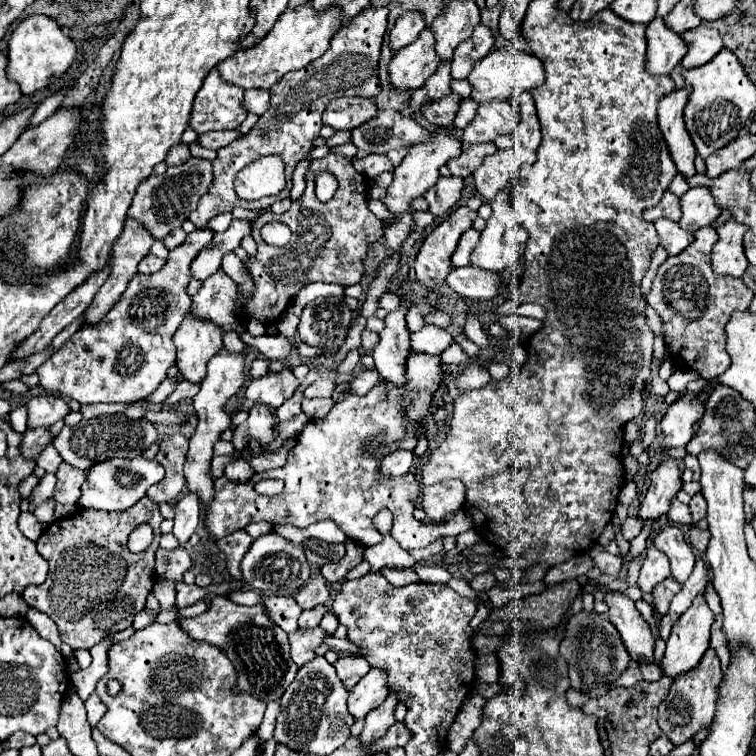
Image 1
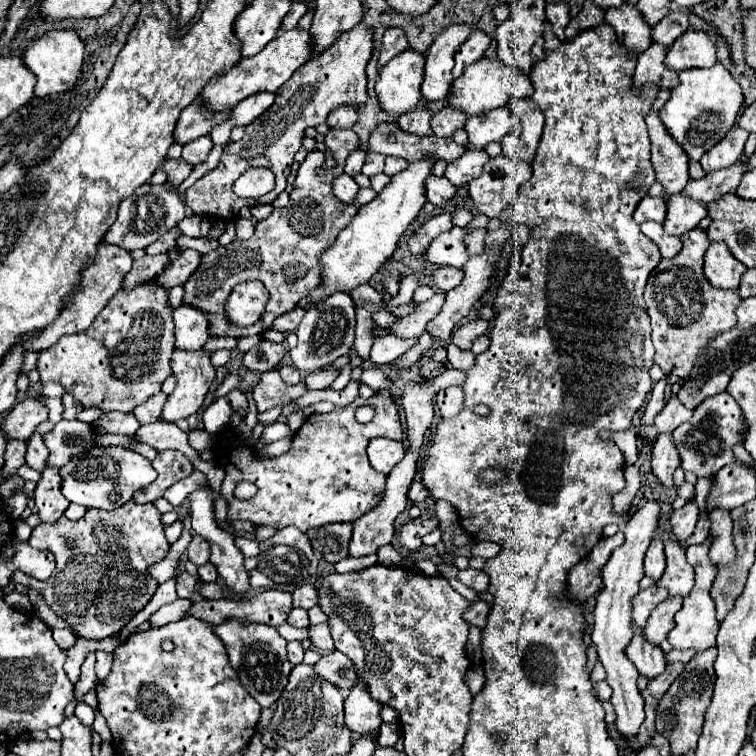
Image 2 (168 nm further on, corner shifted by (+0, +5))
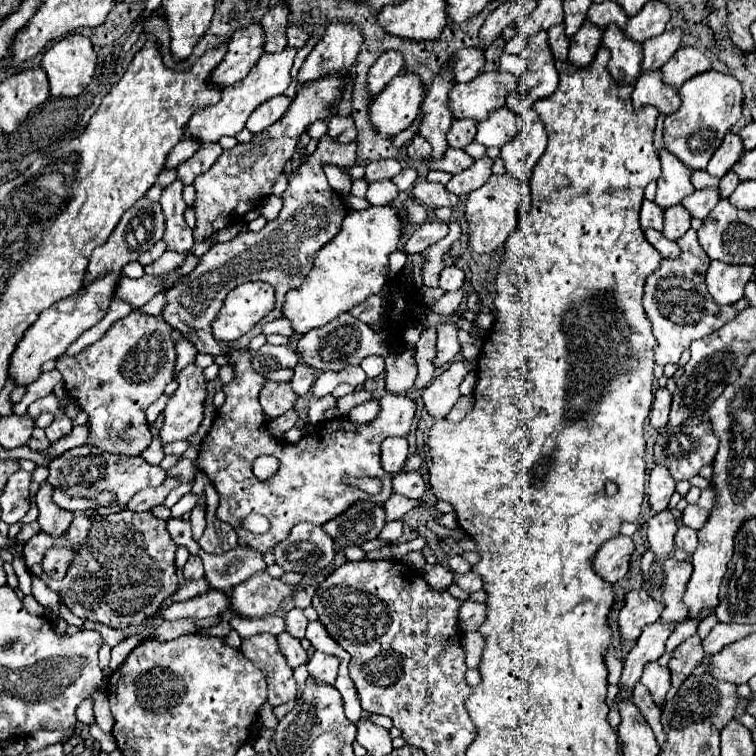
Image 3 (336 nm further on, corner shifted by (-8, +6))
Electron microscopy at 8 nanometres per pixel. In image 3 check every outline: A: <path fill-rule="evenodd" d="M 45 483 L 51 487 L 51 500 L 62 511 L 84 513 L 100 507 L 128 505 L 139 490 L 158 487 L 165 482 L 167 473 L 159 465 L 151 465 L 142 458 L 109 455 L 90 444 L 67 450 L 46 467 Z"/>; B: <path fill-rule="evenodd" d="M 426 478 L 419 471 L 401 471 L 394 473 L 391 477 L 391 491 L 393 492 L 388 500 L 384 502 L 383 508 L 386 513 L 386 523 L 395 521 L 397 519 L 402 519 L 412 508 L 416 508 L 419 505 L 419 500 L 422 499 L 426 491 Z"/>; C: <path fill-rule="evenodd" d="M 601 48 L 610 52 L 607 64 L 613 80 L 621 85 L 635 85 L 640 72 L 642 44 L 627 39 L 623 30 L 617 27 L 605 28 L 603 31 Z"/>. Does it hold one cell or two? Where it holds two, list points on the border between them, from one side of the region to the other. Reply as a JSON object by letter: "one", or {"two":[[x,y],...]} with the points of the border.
{"A":"one","B":{"two":[[393,493],[397,492],[418,500]]},"C":"one"}

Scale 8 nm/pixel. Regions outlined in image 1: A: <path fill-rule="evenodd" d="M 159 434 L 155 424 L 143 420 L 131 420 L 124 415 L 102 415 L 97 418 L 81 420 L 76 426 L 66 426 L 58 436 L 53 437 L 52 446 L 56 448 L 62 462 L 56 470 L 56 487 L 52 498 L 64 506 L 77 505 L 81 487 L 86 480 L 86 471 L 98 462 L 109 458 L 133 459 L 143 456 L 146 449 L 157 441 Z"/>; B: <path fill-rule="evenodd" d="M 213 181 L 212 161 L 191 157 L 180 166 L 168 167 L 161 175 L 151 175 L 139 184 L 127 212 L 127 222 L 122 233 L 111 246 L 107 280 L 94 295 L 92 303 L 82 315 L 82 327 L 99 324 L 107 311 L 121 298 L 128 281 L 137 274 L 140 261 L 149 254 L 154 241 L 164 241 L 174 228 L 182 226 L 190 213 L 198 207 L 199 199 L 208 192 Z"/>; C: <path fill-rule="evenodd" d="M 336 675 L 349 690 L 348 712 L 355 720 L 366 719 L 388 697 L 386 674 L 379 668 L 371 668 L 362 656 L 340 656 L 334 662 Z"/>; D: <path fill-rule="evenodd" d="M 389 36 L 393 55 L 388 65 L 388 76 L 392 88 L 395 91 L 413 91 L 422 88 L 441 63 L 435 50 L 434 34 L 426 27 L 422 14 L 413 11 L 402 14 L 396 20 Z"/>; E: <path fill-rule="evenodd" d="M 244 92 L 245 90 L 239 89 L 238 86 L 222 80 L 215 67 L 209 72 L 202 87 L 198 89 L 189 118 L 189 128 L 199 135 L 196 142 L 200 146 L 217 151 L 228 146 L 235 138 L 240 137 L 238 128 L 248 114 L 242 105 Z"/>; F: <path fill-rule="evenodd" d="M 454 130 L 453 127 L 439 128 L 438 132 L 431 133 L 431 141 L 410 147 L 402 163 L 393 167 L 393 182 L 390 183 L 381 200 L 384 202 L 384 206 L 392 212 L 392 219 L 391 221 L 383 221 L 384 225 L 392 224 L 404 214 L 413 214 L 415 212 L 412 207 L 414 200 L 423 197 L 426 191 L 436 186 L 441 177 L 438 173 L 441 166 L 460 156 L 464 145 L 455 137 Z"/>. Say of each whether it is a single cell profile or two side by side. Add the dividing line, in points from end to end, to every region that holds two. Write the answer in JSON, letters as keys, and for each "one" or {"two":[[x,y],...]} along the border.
{"A":{"two":[[62,461],[74,467],[85,471]]},"B":{"two":[[127,218],[135,219],[155,240]]},"C":{"two":[[371,668],[359,680],[350,691]]},"D":{"two":[[427,27],[414,41],[393,53]]},"E":{"two":[[237,129],[209,131],[199,135]]},"F":"one"}

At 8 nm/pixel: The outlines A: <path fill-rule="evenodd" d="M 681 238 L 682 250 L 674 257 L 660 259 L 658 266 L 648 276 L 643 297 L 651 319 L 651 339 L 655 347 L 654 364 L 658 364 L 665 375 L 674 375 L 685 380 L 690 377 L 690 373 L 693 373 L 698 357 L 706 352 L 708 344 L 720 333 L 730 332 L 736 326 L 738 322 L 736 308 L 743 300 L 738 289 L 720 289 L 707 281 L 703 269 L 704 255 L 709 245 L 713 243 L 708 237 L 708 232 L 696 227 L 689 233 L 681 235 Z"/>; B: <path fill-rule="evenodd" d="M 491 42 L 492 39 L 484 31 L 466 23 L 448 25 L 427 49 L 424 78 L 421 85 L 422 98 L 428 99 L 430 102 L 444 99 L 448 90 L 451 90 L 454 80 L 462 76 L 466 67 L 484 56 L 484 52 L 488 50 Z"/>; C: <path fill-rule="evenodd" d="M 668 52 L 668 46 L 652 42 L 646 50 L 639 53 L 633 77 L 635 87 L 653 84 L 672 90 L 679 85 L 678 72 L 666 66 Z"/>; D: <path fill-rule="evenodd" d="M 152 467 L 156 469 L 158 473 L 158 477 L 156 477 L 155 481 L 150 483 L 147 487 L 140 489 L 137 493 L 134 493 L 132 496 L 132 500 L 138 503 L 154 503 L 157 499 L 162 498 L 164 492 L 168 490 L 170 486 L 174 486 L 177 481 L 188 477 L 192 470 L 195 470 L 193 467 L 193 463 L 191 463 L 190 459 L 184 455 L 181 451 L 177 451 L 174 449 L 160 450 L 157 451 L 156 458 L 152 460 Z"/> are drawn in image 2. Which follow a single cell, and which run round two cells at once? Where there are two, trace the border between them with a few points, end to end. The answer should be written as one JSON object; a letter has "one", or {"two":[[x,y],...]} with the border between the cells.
{"A":"one","B":{"two":[[473,28],[455,49],[454,63],[450,71],[455,79]]},"C":"one","D":"one"}

